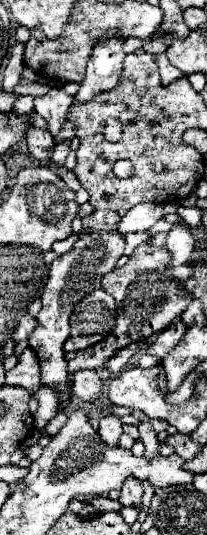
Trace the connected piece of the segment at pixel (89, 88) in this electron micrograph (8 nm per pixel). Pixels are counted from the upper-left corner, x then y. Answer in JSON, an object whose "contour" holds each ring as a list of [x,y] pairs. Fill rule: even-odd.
{"contour":[[[107,36],[107,40],[99,40],[91,52],[91,60],[87,62],[87,74],[81,82],[81,88],[75,96],[77,102],[87,102],[95,94],[113,88],[123,72],[123,36]]]}

